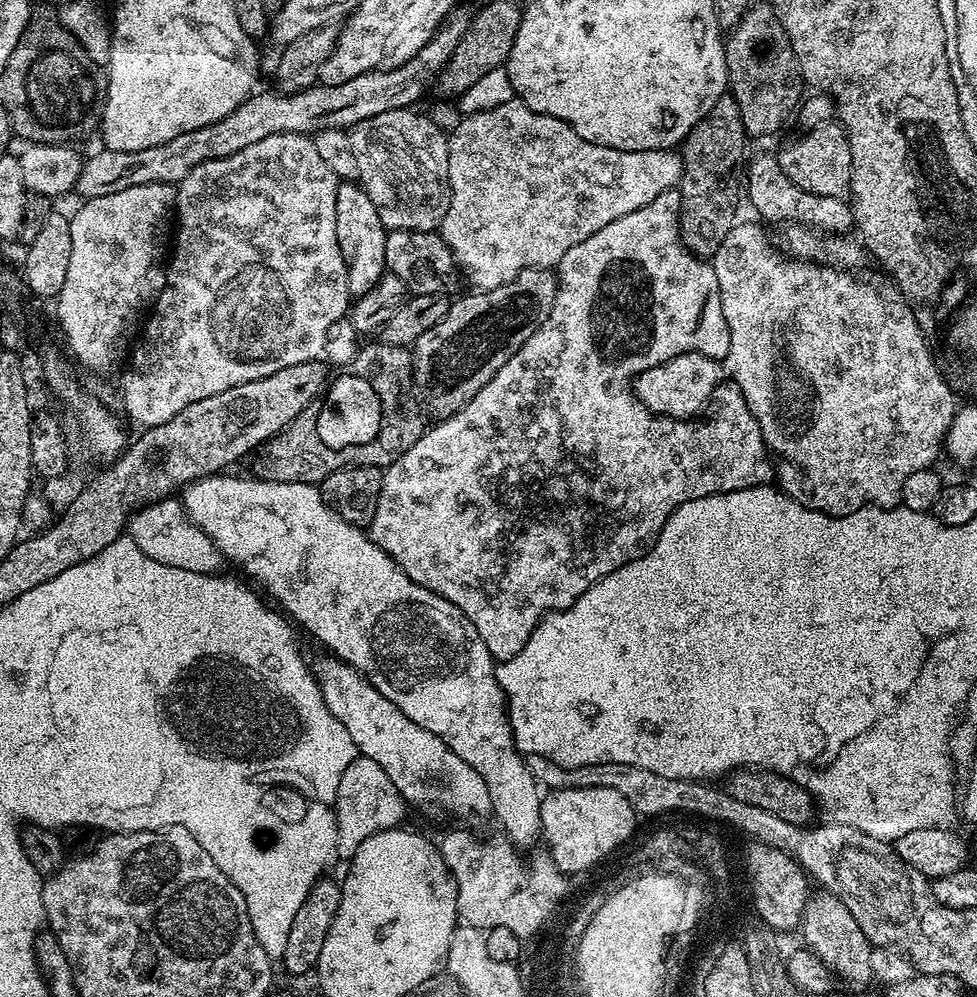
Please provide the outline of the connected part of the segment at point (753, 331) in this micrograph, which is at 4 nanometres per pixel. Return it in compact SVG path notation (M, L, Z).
M744 222L735 224L730 230L730 234L726 234L725 240L722 241L722 246L718 246L718 250L716 251L715 256L711 257L710 263L714 270L714 274L718 274L718 290L720 291L720 297L722 298L722 314L726 318L726 326L728 327L728 333L730 334L730 350L726 354L726 368L730 373L731 383L739 386L741 394L746 398L746 406L750 410L750 414L754 414L754 418L758 422L764 444L768 448L769 457L774 465L775 479L777 481L780 479L780 481L778 481L778 487L781 492L784 492L790 498L794 498L802 506L811 508L813 512L826 512L834 516L845 516L854 510L869 506L875 506L877 508L897 507L897 505L900 504L902 486L906 482L906 478L910 478L910 474L914 474L914 470L931 468L937 463L935 461L936 455L941 455L944 437L948 434L948 427L952 424L952 419L956 417L956 409L958 407L958 401L956 401L957 393L954 391L954 388L954 393L952 393L952 388L944 381L944 376L940 373L939 366L932 361L932 352L924 345L924 340L926 340L925 333L920 331L920 323L914 318L912 308L895 287L875 288L874 285L867 284L864 280L855 280L855 278L852 277L853 273L851 271L841 270L839 267L835 266L825 266L823 263L785 258L779 251L776 251L777 253L772 252L771 246L768 245L767 234L759 228L759 226L761 227L759 223L756 224L744 224Z

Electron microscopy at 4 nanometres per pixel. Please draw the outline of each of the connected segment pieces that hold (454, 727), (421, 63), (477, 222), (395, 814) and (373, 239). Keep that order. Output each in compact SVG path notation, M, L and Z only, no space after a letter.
M232 474L207 476L201 480L196 480L183 489L184 511L187 512L192 521L220 547L220 552L229 561L233 560L246 575L253 576L277 600L275 603L301 629L304 627L310 635L328 647L325 649L339 657L340 660L344 660L347 664L357 668L383 696L390 698L390 702L394 702L394 706L398 706L398 710L402 710L402 714L406 714L406 718L410 718L410 722L418 722L418 726L430 730L430 734L438 734L438 738L442 738L442 742L446 742L446 746L450 746L450 750L454 750L454 754L458 754L458 758L462 758L462 762L474 766L474 770L478 770L478 774L482 774L482 782L486 782L486 790L490 790L491 815L494 820L496 816L497 822L504 827L502 829L503 835L518 848L533 847L541 835L540 802L542 788L532 777L532 771L528 769L527 759L516 751L516 743L512 741L512 728L508 725L508 709L504 692L500 689L500 683L496 677L497 665L494 663L494 658L490 654L486 642L482 642L482 634L478 634L474 622L470 622L470 618L466 618L466 614L462 614L462 610L458 610L458 606L454 606L446 598L415 584L396 565L394 558L390 558L390 554L386 554L386 550L382 550L372 541L371 535L365 529L354 526L350 522L346 522L346 518L334 514L334 510L324 501L324 495L321 494L317 485L303 484L302 482L266 481L259 478L247 480L244 476L228 475Z
M453 15L440 25L439 30L430 38L414 58L396 68L377 68L375 72L363 72L352 76L350 82L341 84L325 84L317 82L311 88L301 92L287 94L279 90L260 92L248 97L239 104L226 118L214 122L210 126L202 126L198 130L186 130L186 134L178 134L178 138L170 138L170 142L162 142L158 146L150 146L137 152L109 152L99 150L85 159L82 174L78 174L75 195L93 200L102 194L114 194L118 190L126 190L130 186L143 184L170 184L179 186L194 170L194 166L202 166L202 162L214 162L214 158L226 158L230 154L238 154L238 150L246 150L254 142L262 142L262 138L270 138L270 134L283 132L299 132L315 134L324 128L342 128L350 130L358 122L366 122L366 118L374 118L374 114L386 114L386 110L412 108L415 100L427 88L436 83L436 77L450 62L454 50L458 50L458 42L468 29L468 20Z
M519 98L463 119L448 136L450 206L438 235L468 275L471 287L482 292L510 282L527 268L555 269L570 246L586 242L602 226L642 210L658 194L677 187L684 169L679 155L667 148L627 152L586 142L566 122L530 110Z
M357 755L350 766L346 766L346 774L342 774L342 782L338 782L336 795L336 856L350 858L370 838L379 832L391 828L399 828L405 823L404 808L406 802L402 794L390 782L390 774L374 762L374 758Z
M337 183L334 198L334 230L338 230L338 250L342 250L342 258L346 266L349 297L355 298L366 294L366 290L374 287L386 274L386 238L389 229L385 228L382 218L378 218L378 210L374 210L374 202L370 202L370 198L359 183Z

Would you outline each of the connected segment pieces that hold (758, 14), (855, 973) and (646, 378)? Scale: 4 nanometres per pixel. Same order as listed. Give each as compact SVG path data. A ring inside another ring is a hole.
M753 3L737 28L724 40L730 95L736 100L745 133L772 136L788 119L793 119L805 95L806 84L794 58L790 38L774 14L771 3Z
M813 891L804 908L802 929L804 928L804 940L808 943L805 945L815 953L816 959L831 971L833 968L848 980L871 981L873 977L868 956L874 949L873 945L868 943L866 934L862 934L862 926L858 926L854 914L846 910L835 891L824 891L828 892Z
M684 352L670 360L653 363L633 379L633 393L648 411L656 415L672 419L693 419L707 407L713 390L725 381L725 365L718 361L719 359L700 352Z

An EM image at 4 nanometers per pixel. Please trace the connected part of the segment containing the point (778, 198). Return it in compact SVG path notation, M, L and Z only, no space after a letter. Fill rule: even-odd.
M775 155L756 156L751 160L752 157L746 164L746 196L748 192L748 200L752 203L753 210L761 216L761 221L773 220L780 225L801 224L820 234L848 234L853 231L852 206L847 199L826 198L822 194L810 194L810 190L802 190L802 186L794 186L794 182L786 178Z

